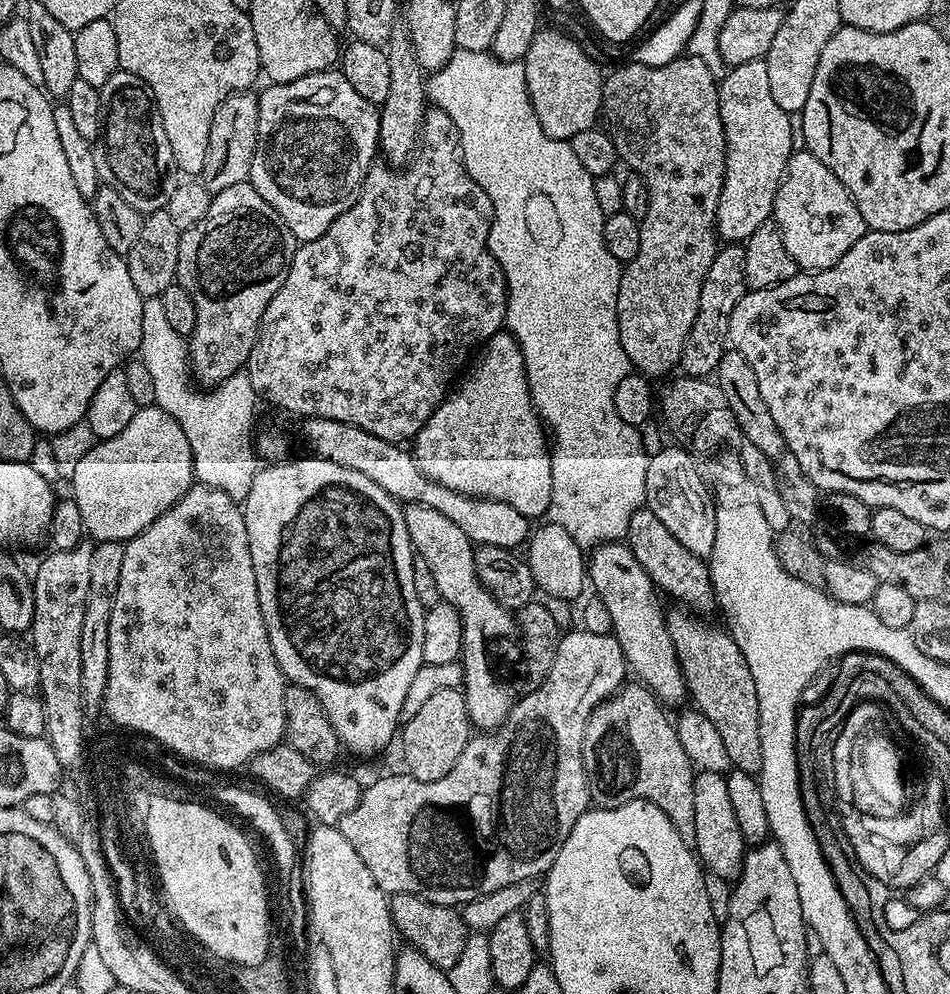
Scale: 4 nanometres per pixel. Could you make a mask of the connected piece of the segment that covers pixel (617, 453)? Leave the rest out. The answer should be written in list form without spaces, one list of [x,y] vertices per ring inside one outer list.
[[[456,49],[456,53],[438,71],[427,77],[426,87],[429,101],[440,108],[454,122],[460,132],[460,157],[464,159],[466,170],[492,203],[492,225],[488,235],[488,249],[494,254],[498,266],[502,266],[502,274],[508,287],[508,309],[506,310],[506,328],[518,342],[522,350],[522,358],[526,366],[526,378],[530,386],[532,405],[540,413],[541,421],[550,433],[550,451],[552,454],[552,489],[546,513],[547,523],[562,526],[572,539],[583,550],[592,550],[602,544],[620,542],[627,537],[630,518],[638,509],[645,507],[646,498],[646,466],[649,453],[644,452],[644,440],[641,429],[630,426],[618,418],[618,410],[614,410],[614,390],[618,390],[618,382],[630,374],[630,365],[626,358],[626,350],[622,350],[622,342],[618,334],[618,286],[622,262],[606,250],[606,238],[602,238],[604,215],[598,207],[594,195],[594,178],[586,174],[584,167],[578,163],[571,143],[566,140],[550,138],[538,126],[538,114],[534,114],[534,106],[530,102],[530,94],[526,90],[526,70],[521,61],[502,62],[491,51],[475,52],[474,50]]]

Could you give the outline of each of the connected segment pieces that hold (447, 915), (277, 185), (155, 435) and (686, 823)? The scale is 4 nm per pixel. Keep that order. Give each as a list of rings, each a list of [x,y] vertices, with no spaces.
[[[393,892],[388,896],[388,909],[392,915],[393,929],[411,947],[418,949],[434,966],[450,969],[462,954],[469,938],[469,931],[464,925],[463,915],[455,907],[435,904],[422,898],[417,892]]]
[[[339,70],[306,74],[294,82],[267,87],[258,96],[258,142],[250,182],[278,210],[297,241],[313,240],[326,234],[330,222],[358,202],[366,174],[378,156],[380,114],[377,105],[366,102]]]
[[[137,407],[134,418],[114,438],[96,442],[70,475],[71,499],[78,502],[84,531],[93,541],[121,543],[134,539],[192,489],[190,442],[166,410]]]
[[[628,682],[621,687],[620,691],[611,696],[610,699],[602,701],[590,714],[590,718],[586,722],[586,734],[582,738],[582,766],[585,770],[586,782],[588,783],[589,801],[597,808],[617,808],[631,800],[648,800],[654,806],[658,806],[658,810],[662,810],[666,814],[666,818],[670,818],[670,822],[674,826],[674,830],[678,830],[678,838],[682,838],[682,842],[686,842],[686,846],[691,849],[696,847],[696,839],[694,838],[694,778],[696,772],[694,765],[687,756],[686,751],[682,748],[682,743],[678,740],[675,723],[666,713],[665,705],[657,700],[654,693],[639,682]]]

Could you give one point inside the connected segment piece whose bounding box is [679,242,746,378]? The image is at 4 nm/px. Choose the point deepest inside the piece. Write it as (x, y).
(722, 289)

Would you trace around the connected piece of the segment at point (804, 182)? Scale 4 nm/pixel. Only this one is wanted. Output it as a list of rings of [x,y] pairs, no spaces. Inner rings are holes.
[[[807,150],[793,152],[789,158],[788,169],[776,191],[771,219],[778,226],[782,242],[786,242],[786,251],[794,258],[797,269],[809,272],[821,272],[834,266],[870,228],[846,186],[826,170],[824,161],[814,158]]]

